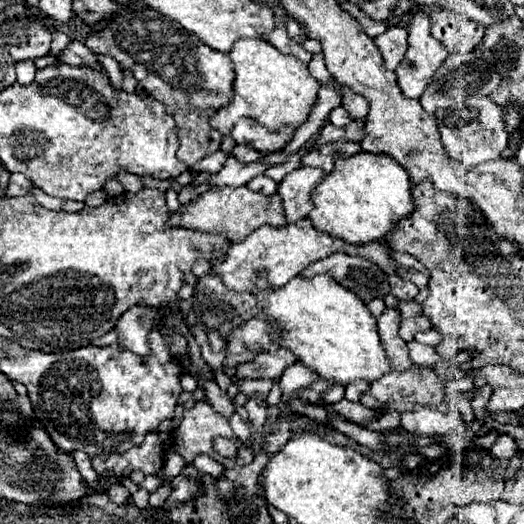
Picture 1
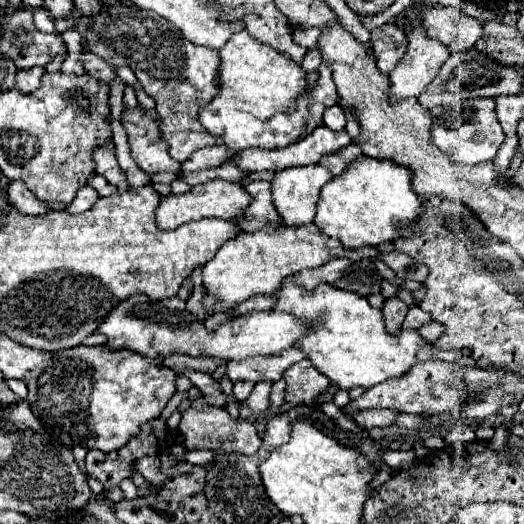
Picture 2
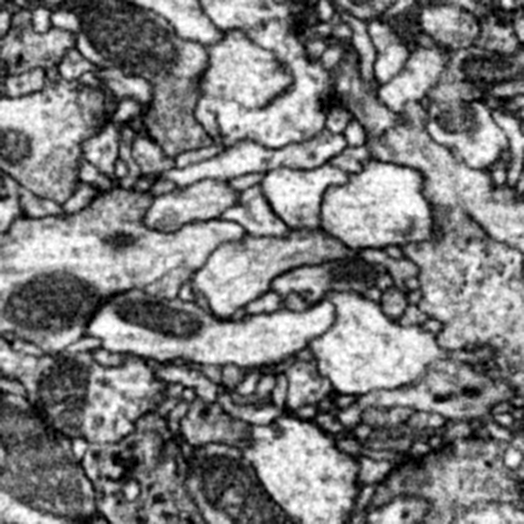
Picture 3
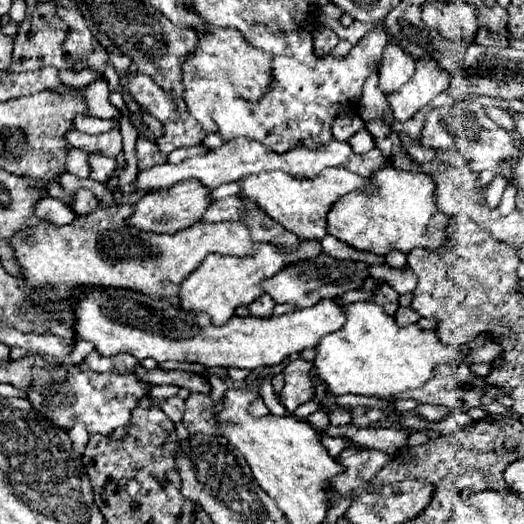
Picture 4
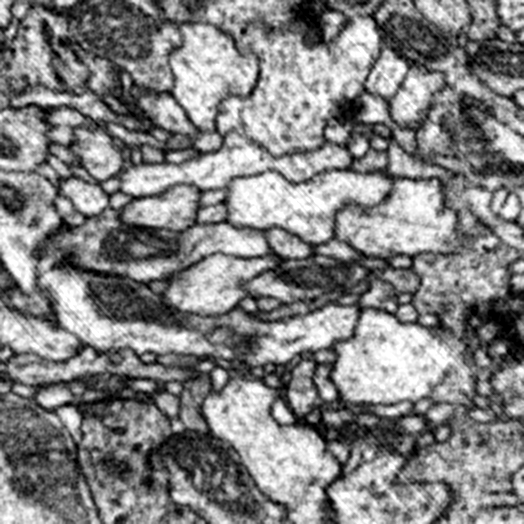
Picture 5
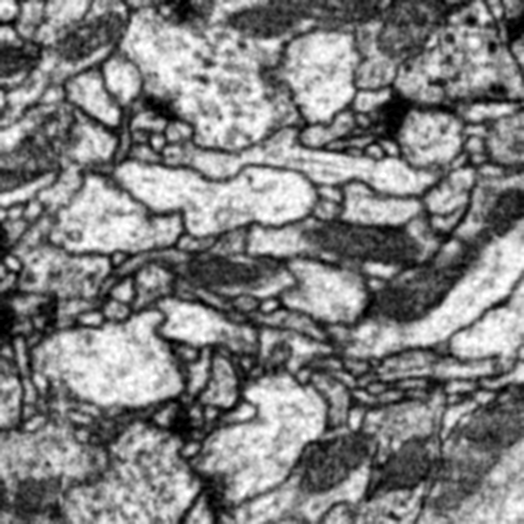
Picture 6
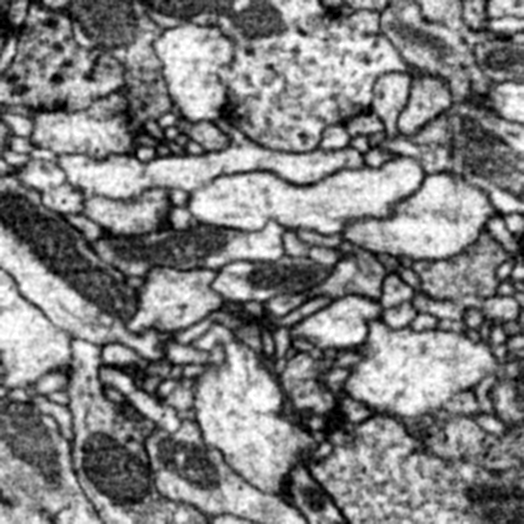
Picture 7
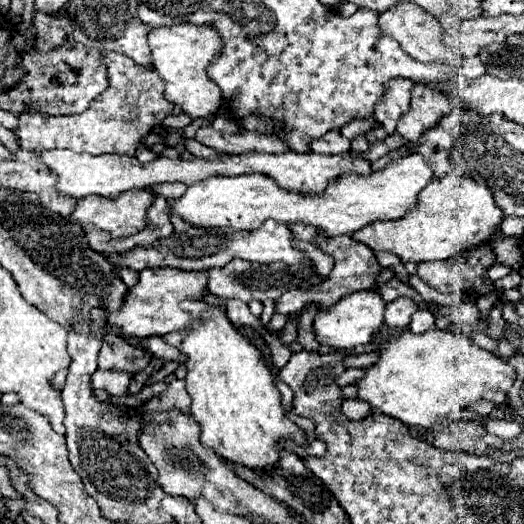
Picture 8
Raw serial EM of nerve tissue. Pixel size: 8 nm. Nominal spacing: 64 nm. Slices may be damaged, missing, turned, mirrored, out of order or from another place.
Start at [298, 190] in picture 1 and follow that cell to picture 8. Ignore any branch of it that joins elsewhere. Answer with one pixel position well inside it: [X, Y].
[220, 202]

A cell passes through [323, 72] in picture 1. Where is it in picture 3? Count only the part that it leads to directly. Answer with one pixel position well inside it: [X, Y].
[315, 48]

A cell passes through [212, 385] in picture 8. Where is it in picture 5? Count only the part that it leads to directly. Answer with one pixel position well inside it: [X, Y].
[289, 465]

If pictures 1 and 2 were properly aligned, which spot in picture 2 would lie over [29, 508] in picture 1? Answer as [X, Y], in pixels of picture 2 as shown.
[26, 511]

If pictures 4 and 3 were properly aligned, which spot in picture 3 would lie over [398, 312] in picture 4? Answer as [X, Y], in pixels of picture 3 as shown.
[400, 311]

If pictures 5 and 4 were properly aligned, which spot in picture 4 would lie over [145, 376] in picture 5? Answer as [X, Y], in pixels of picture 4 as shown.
[148, 382]

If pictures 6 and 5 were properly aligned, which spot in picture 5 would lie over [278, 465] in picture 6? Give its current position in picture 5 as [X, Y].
[254, 468]

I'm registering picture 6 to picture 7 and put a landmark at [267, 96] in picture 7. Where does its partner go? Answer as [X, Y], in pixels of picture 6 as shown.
[252, 95]

